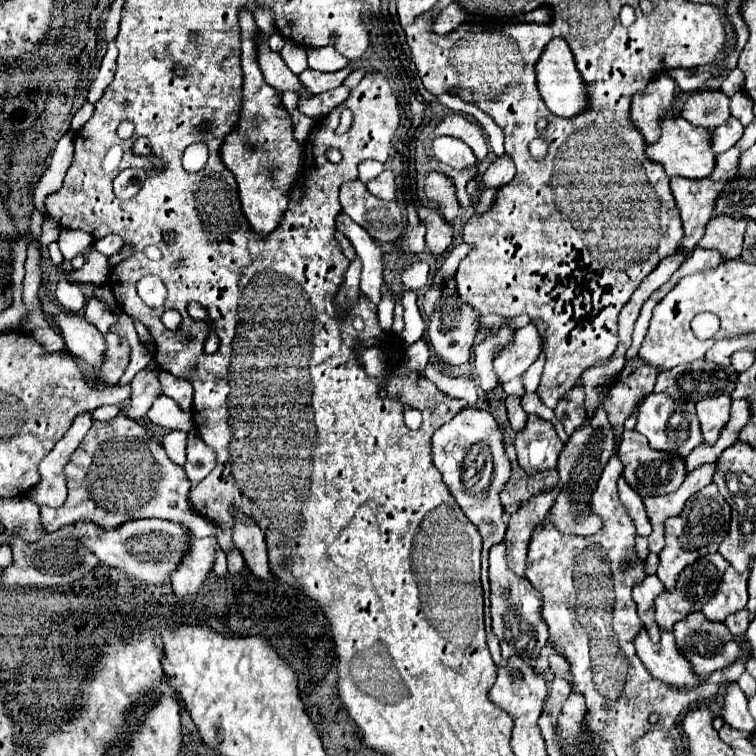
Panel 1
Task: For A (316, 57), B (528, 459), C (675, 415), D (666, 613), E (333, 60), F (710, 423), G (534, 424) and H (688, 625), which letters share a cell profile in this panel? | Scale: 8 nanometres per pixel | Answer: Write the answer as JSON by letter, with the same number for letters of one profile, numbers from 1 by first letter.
{"A":1,"B":2,"C":3,"D":4,"E":1,"F":5,"G":2,"H":6}

